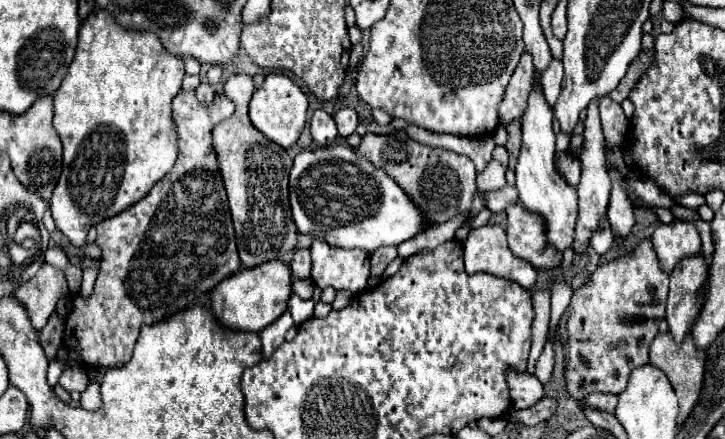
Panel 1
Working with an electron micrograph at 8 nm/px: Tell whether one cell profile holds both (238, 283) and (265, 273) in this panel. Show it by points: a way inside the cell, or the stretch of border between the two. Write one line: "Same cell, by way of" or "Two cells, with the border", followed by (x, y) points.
Same cell, by way of (255, 274)

